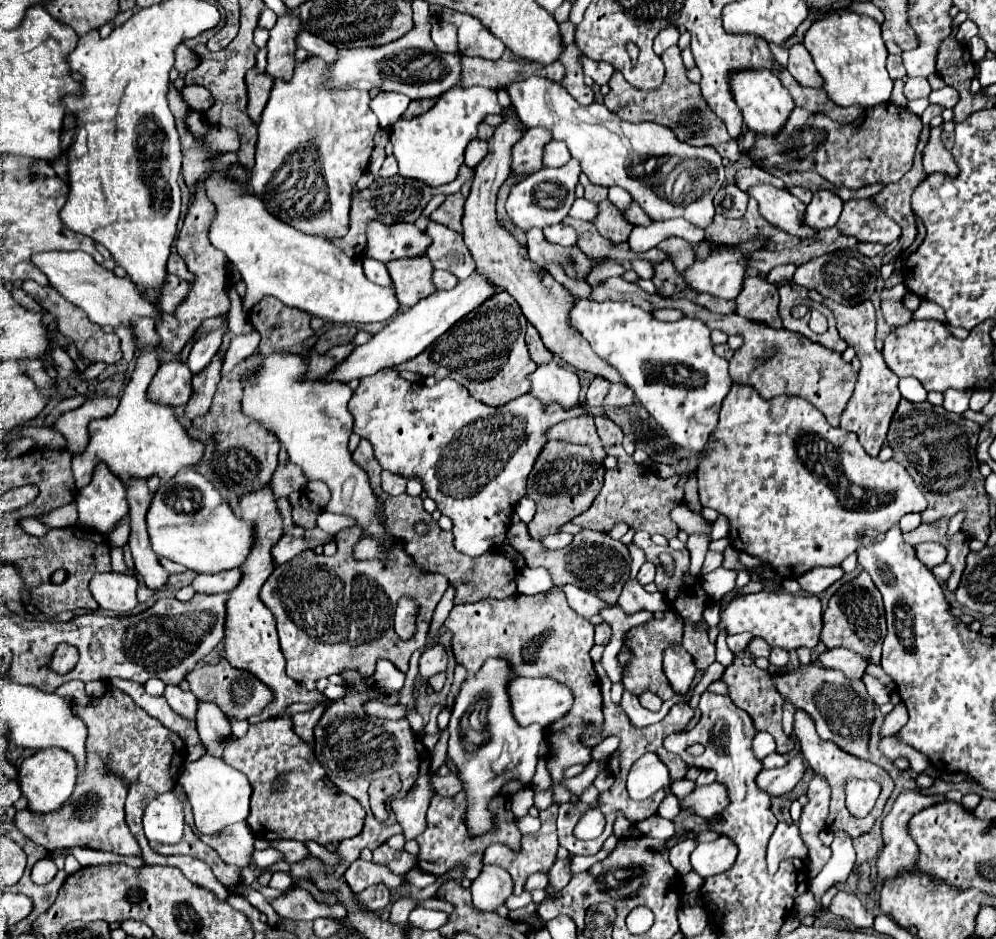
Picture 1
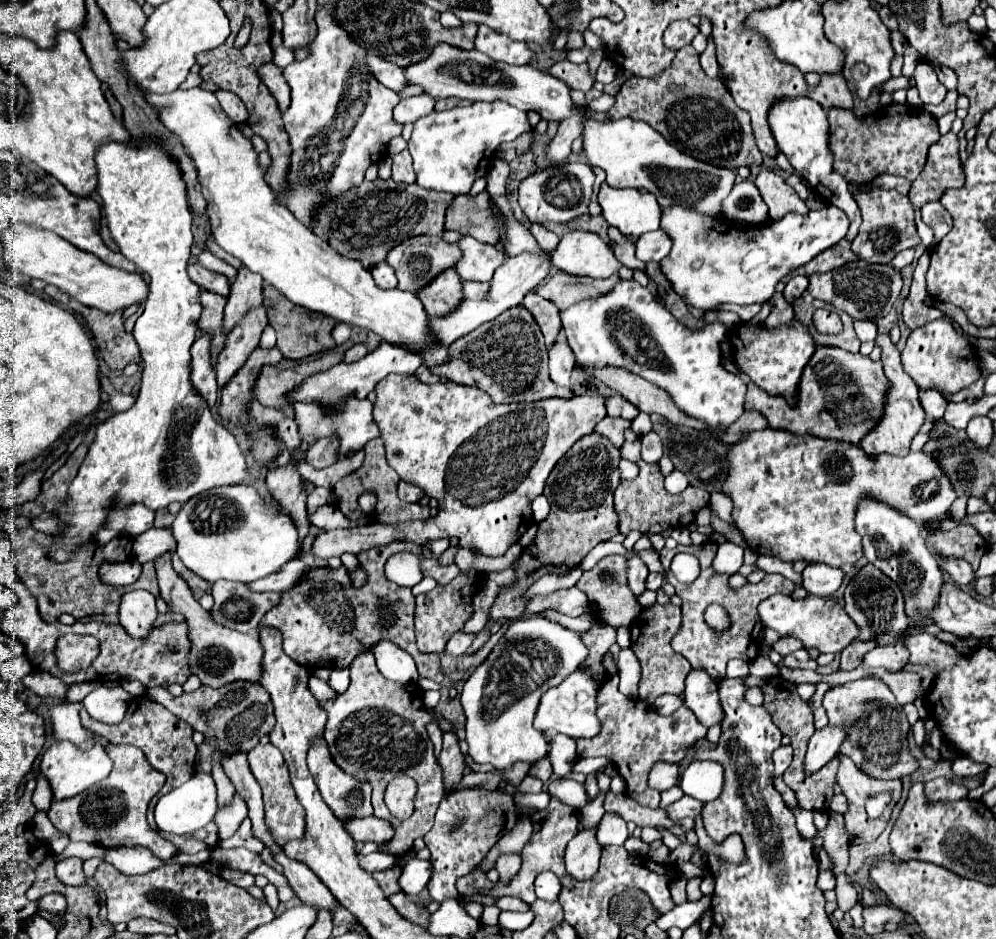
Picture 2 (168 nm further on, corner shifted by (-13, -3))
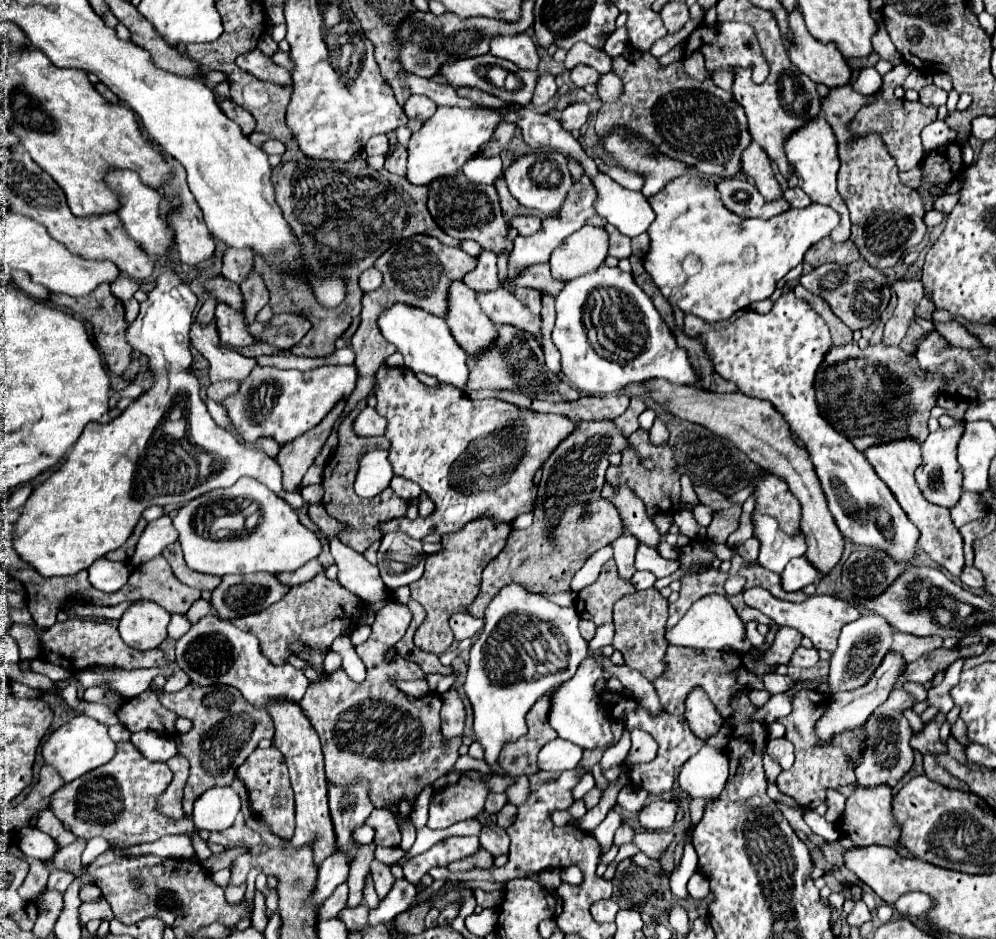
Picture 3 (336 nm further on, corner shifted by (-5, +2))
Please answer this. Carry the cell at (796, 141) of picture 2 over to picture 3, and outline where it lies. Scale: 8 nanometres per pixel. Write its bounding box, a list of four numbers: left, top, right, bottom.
[784,116,850,242]

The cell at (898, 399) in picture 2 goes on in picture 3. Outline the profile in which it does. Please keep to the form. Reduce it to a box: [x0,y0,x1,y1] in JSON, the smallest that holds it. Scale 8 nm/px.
[864,440,964,576]

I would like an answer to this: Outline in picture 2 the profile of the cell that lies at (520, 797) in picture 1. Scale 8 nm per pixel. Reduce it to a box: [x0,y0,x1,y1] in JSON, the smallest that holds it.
[516,777,542,793]

